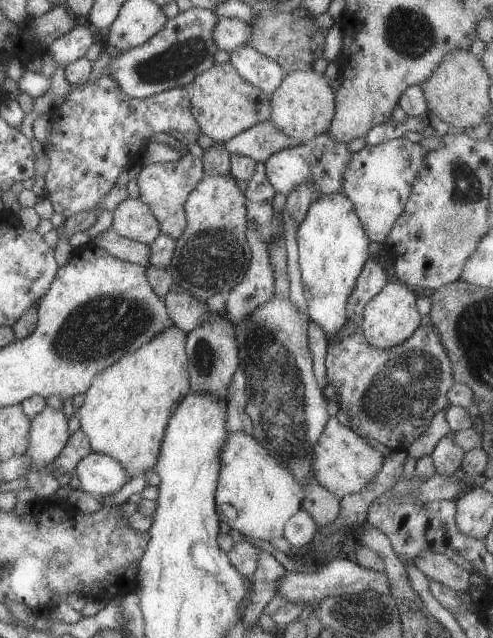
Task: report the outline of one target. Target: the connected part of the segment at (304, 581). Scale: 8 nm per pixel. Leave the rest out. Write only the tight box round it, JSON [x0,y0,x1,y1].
[277,559,391,604]

